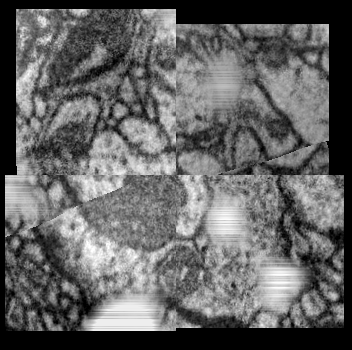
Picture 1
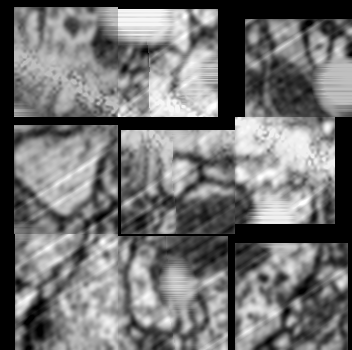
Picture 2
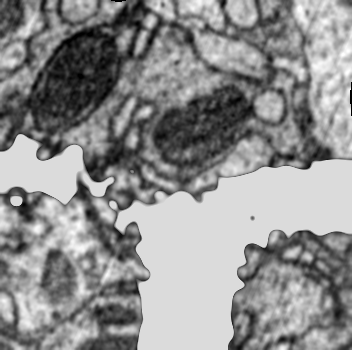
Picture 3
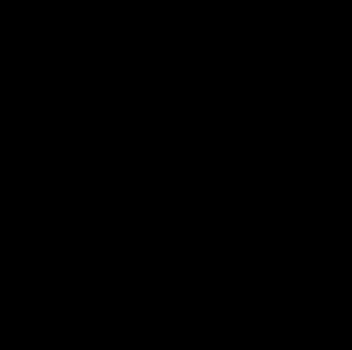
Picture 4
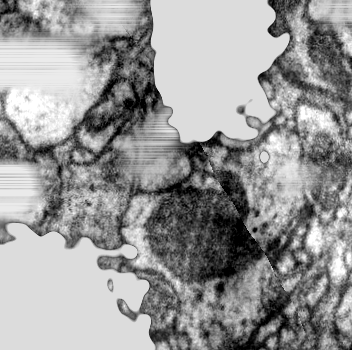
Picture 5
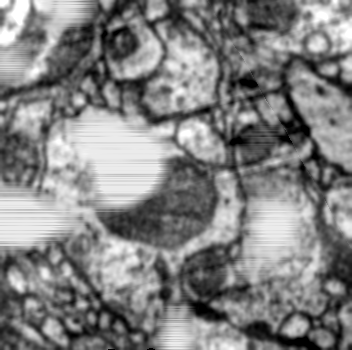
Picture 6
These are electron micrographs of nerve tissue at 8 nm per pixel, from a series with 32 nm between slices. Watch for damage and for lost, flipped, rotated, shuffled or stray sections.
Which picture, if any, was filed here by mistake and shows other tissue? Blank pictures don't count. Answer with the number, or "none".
3

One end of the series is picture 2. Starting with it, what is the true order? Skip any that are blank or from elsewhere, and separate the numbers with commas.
2, 6, 5, 1

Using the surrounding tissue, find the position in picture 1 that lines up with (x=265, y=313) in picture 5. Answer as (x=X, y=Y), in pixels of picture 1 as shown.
(x=73, y=275)

